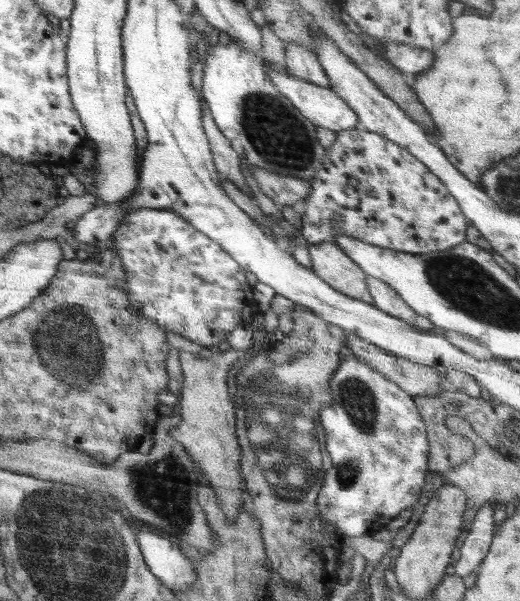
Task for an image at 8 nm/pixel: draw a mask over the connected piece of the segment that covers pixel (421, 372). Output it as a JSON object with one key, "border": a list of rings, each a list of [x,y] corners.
{"border":[[[356,335],[346,336],[345,346],[355,357],[374,371],[385,375],[410,395],[434,395],[443,392],[440,389],[440,381],[445,377],[445,370],[396,356]]]}

